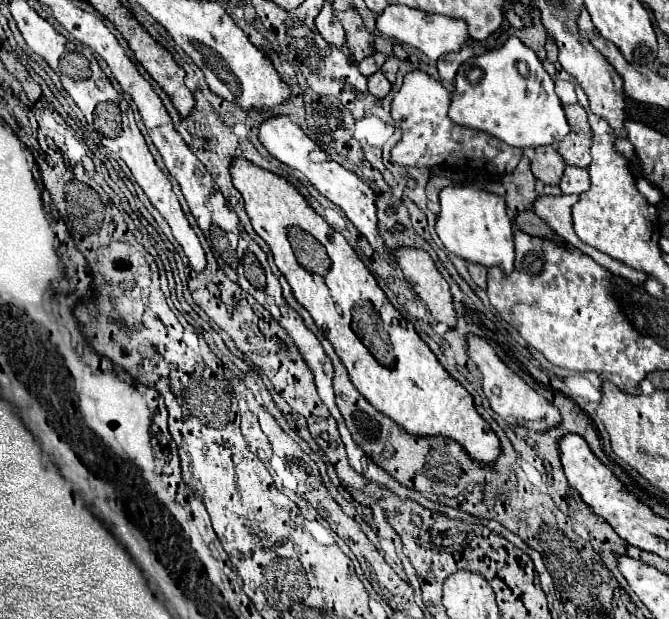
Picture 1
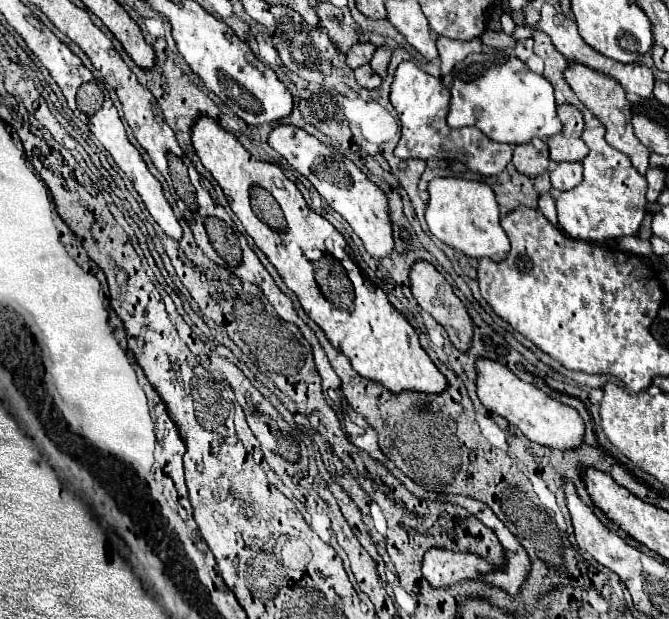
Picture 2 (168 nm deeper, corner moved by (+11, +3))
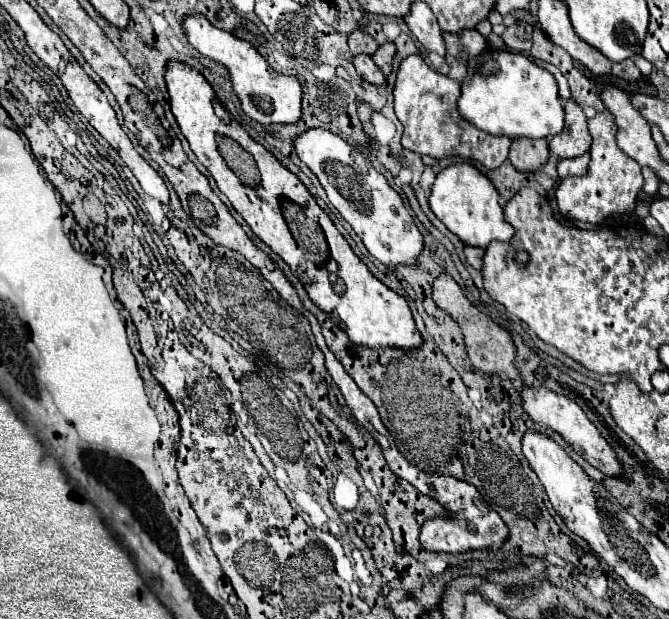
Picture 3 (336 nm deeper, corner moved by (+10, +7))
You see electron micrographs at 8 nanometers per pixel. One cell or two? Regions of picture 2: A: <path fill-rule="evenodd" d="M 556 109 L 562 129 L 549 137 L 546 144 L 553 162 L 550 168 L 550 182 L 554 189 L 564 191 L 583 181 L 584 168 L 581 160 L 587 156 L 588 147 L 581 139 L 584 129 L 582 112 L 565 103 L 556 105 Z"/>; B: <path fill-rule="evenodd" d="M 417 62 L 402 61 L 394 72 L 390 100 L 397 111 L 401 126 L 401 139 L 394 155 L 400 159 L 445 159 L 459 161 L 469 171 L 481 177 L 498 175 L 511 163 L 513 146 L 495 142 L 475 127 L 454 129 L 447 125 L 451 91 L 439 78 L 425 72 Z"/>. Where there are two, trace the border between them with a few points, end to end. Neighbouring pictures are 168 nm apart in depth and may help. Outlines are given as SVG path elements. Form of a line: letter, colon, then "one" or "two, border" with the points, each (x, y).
A: two, border (580, 160), (562, 159), (553, 163)
B: one

